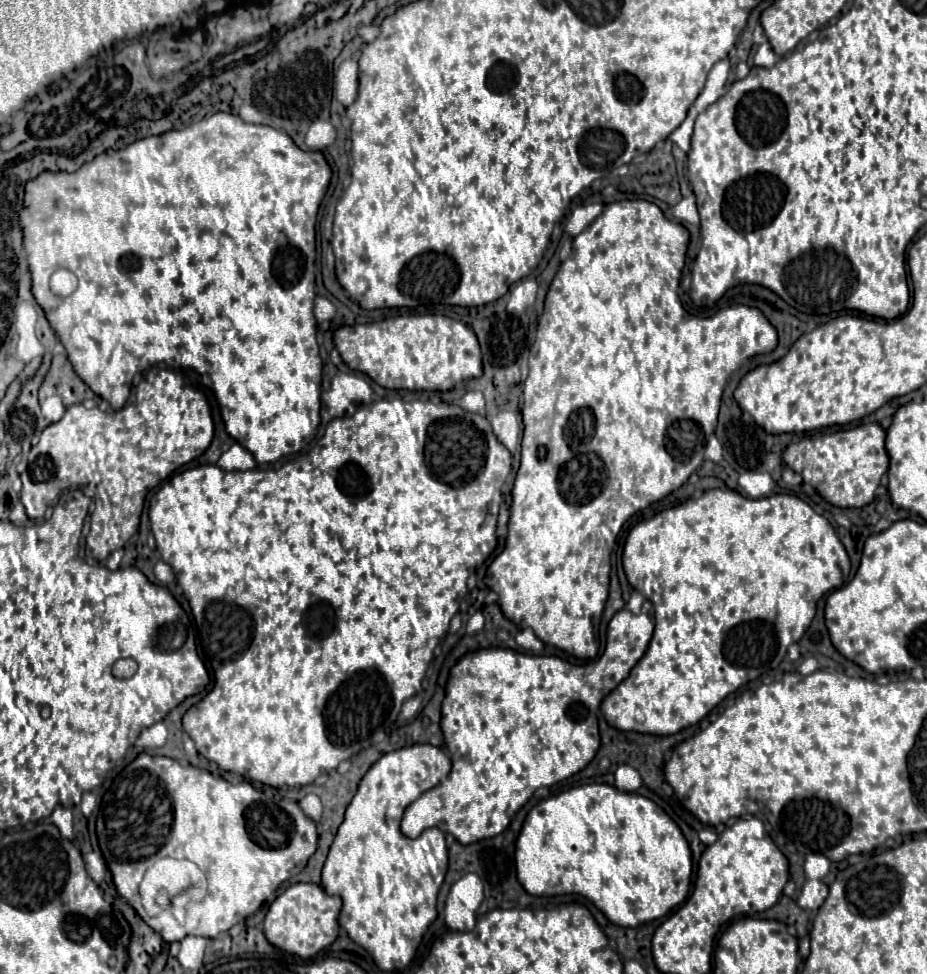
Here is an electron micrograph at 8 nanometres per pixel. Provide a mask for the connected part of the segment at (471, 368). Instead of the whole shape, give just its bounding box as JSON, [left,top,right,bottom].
[334,314,484,392]

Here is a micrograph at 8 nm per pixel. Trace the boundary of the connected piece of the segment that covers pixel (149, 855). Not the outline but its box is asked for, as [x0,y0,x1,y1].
[98,752,316,942]

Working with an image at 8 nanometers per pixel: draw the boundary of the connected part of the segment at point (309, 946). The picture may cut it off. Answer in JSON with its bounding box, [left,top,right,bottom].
[264,884,342,958]

